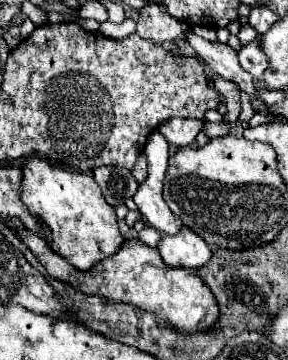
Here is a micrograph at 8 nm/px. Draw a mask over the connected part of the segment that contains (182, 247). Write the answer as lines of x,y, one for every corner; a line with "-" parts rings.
183,227
179,235
163,237
159,241
159,253
169,267
201,269
211,259
211,247
191,229

